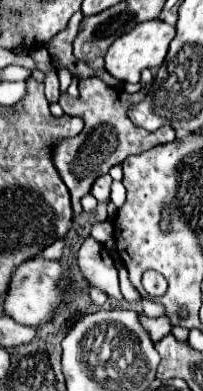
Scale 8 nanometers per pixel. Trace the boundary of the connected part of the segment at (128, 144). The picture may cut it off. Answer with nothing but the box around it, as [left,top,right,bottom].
[54,78,174,214]

